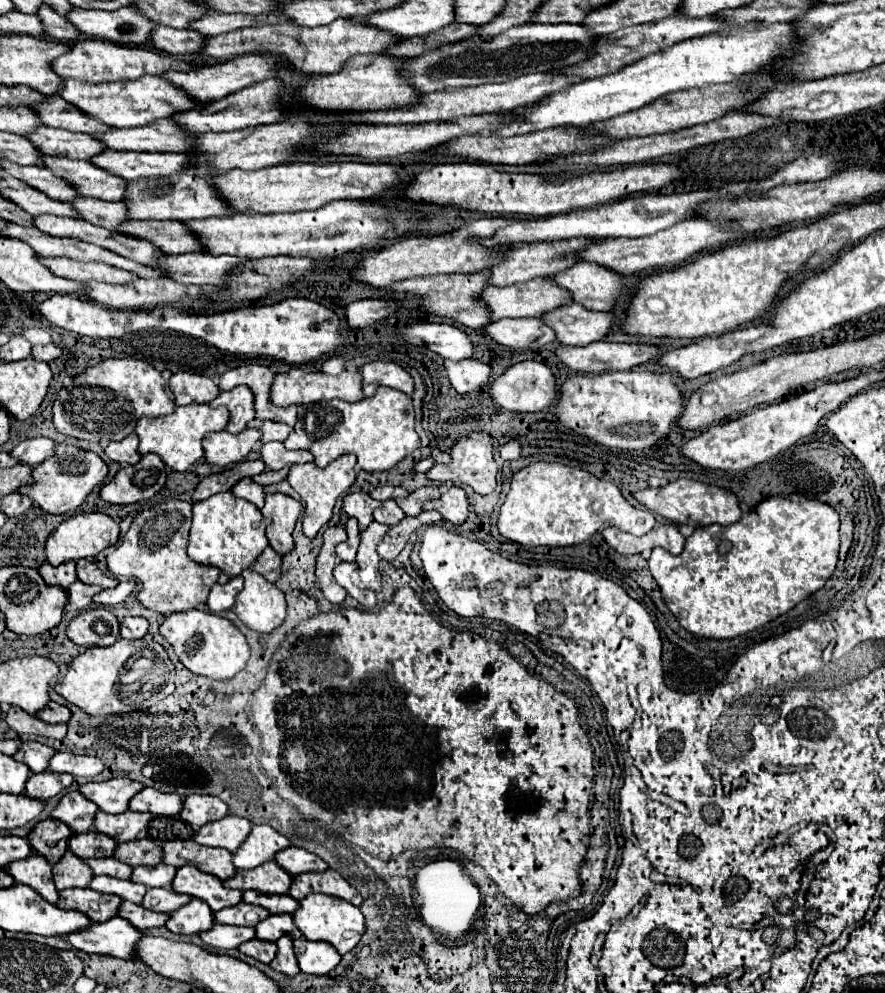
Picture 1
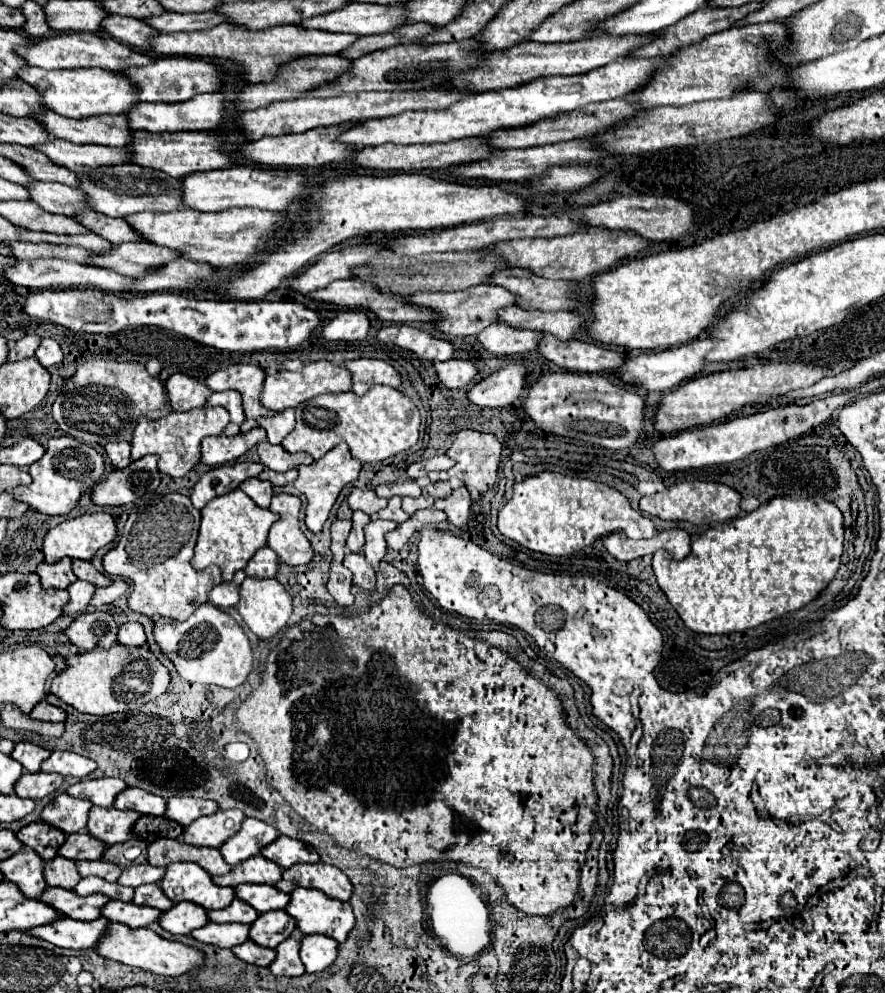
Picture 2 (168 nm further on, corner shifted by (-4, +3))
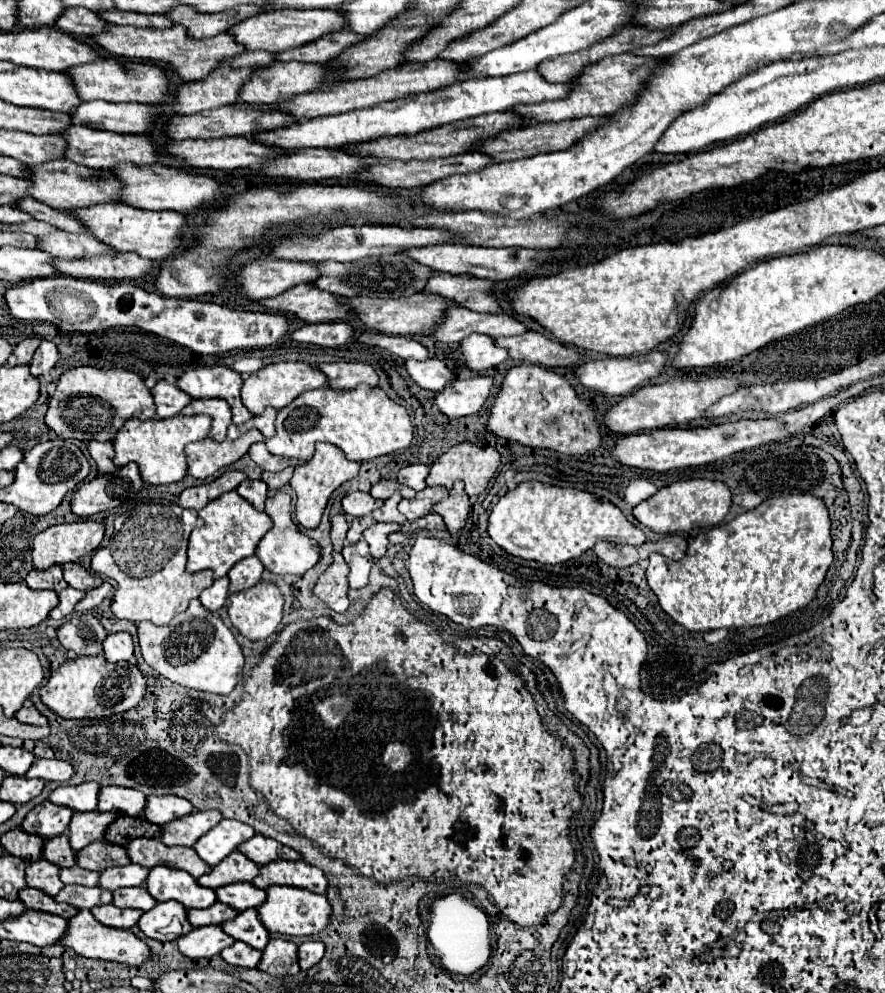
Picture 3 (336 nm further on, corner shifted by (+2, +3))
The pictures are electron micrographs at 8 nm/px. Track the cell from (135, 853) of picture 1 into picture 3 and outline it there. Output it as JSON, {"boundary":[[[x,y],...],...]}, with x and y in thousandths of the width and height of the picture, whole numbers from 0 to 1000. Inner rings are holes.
{"boundary":[[[108,847],[88,857],[88,871],[102,877],[118,877],[129,871],[145,871],[147,863],[142,863],[142,855],[122,847]]]}

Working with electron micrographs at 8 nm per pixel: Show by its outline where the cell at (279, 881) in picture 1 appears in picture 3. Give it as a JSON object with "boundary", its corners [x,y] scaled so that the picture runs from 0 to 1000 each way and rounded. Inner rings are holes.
{"boundary":[[[264,857],[246,873],[242,873],[237,879],[224,885],[224,889],[228,893],[246,895],[267,887],[285,887],[292,881],[292,875],[294,873],[287,867],[282,867],[278,861],[273,861],[271,857]]]}

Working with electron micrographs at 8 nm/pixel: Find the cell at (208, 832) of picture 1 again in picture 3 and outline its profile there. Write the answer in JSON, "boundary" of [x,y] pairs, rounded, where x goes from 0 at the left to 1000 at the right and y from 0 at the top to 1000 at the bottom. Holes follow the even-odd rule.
{"boundary":[[[221,817],[201,827],[192,827],[183,833],[183,849],[217,853],[228,841],[251,827],[246,817]]]}

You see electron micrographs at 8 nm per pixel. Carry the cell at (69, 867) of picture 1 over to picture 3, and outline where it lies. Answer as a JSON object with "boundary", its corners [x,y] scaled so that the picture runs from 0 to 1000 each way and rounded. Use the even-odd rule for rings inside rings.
{"boundary":[[[43,865],[43,867],[32,871],[32,875],[29,875],[29,889],[34,893],[47,895],[50,899],[61,903],[72,893],[68,883],[66,883],[66,879],[68,879],[68,875],[61,873],[61,869],[56,869],[52,865]]]}

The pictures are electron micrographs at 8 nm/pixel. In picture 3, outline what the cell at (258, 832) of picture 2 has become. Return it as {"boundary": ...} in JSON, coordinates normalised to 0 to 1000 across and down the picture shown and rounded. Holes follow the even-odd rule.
{"boundary":[[[251,825],[244,833],[240,833],[231,843],[226,843],[219,851],[221,859],[235,869],[246,871],[251,865],[255,865],[262,857],[269,857],[269,851],[285,845],[289,837],[264,825]]]}

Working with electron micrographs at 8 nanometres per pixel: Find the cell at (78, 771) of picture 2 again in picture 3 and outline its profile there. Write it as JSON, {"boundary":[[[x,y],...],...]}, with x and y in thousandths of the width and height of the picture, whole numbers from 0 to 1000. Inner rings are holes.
{"boundary":[[[41,764],[29,778],[29,782],[43,782],[50,787],[66,787],[66,789],[75,789],[81,780],[84,772],[77,766],[66,764]]]}

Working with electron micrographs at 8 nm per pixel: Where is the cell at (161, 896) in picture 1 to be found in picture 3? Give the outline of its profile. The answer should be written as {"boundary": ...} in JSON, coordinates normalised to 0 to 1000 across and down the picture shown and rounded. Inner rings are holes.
{"boundary":[[[138,893],[138,895],[129,897],[127,909],[131,913],[149,913],[149,915],[167,917],[179,907],[174,907],[174,903],[169,903],[169,899],[165,899],[165,893]]]}

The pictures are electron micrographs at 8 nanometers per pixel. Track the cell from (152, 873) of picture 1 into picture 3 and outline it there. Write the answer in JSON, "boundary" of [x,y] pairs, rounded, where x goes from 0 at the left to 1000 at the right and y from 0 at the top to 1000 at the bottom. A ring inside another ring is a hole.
{"boundary":[[[142,871],[142,873],[124,873],[113,879],[113,893],[122,897],[131,897],[136,893],[158,893],[163,891],[167,883],[167,875],[160,875],[158,871]]]}

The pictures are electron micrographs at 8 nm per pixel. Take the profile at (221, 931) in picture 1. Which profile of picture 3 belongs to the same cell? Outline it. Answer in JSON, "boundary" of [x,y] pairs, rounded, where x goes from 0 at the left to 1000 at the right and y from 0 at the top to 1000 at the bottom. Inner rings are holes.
{"boundary":[[[249,932],[237,934],[219,934],[212,942],[206,942],[199,946],[201,956],[215,964],[215,966],[237,966],[240,962],[251,960],[251,956],[260,954],[264,946],[253,940]]]}

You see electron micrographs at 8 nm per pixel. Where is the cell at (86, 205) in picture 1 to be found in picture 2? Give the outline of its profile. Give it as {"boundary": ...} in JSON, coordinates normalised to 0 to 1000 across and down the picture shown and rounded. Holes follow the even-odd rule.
{"boundary":[[[34,184],[29,186],[34,194],[34,202],[38,202],[43,208],[56,215],[70,215],[70,217],[81,217],[88,210],[97,210],[97,200],[93,194],[84,188],[72,188],[68,184]]]}

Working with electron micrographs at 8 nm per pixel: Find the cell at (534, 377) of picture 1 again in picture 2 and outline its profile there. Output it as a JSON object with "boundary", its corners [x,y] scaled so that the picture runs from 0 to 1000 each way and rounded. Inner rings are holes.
{"boundary":[[[576,366],[533,388],[527,394],[527,400],[540,410],[576,410],[583,408],[583,402],[590,400],[592,388],[594,370],[590,366]]]}

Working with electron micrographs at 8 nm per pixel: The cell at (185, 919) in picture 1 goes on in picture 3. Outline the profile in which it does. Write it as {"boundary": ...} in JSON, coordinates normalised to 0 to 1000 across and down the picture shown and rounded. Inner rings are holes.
{"boundary":[[[201,907],[179,909],[174,915],[165,917],[158,923],[156,932],[167,944],[181,946],[182,949],[199,947],[217,936],[212,917],[208,911],[201,911]]]}

